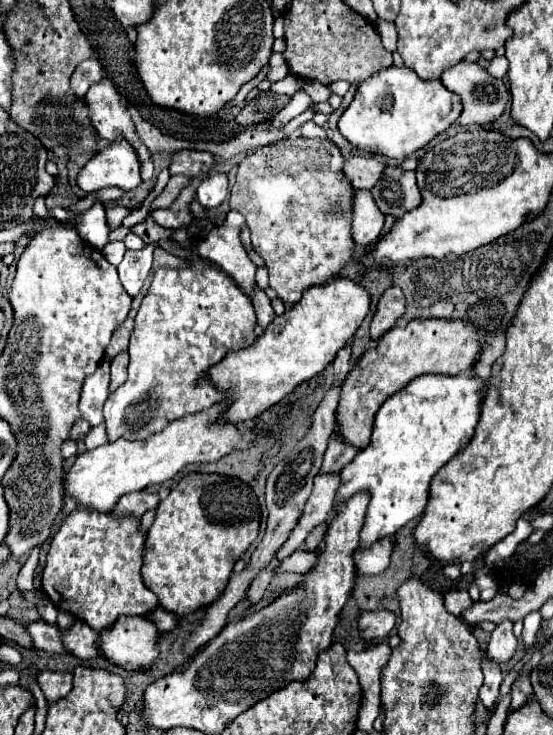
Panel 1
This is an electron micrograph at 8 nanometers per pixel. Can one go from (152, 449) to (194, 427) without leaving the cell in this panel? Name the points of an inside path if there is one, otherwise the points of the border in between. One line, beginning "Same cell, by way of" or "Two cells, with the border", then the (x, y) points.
Same cell, by way of (175, 438)

